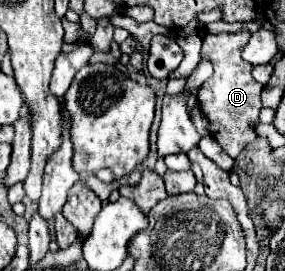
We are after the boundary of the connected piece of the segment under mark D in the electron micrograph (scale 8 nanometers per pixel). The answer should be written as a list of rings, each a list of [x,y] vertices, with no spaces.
[[[242,31],[242,33],[220,33],[220,35],[206,35],[204,41],[202,41],[202,59],[210,61],[214,65],[214,75],[202,83],[202,87],[198,89],[198,105],[202,109],[202,113],[206,115],[208,119],[208,131],[210,135],[216,139],[216,143],[232,157],[236,159],[240,155],[240,151],[252,143],[256,139],[256,123],[260,121],[258,115],[260,115],[260,109],[262,109],[262,85],[256,83],[250,75],[250,69],[252,65],[250,63],[244,63],[242,61],[242,49],[244,45],[248,43],[250,39],[250,33]]]

